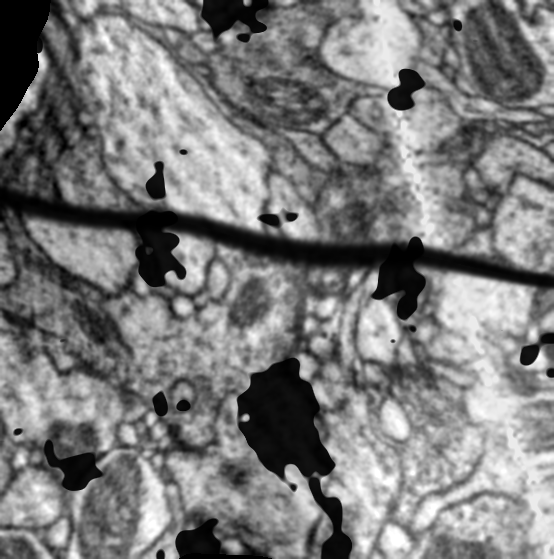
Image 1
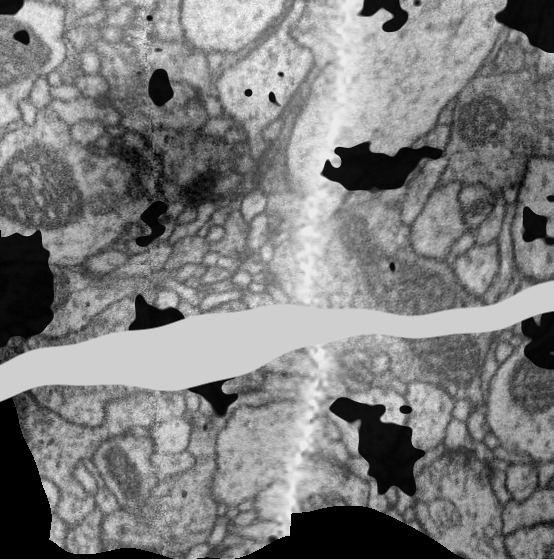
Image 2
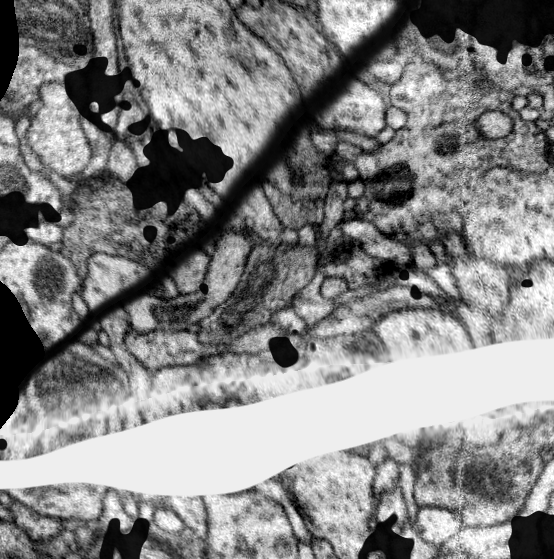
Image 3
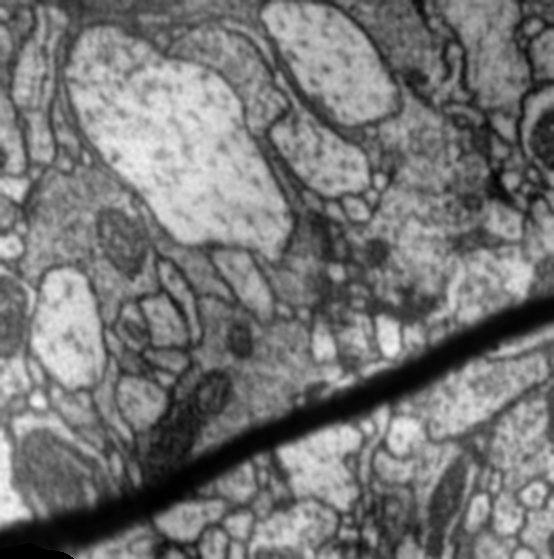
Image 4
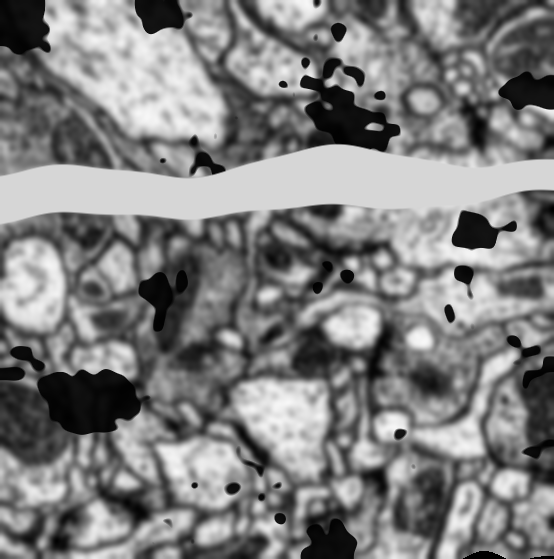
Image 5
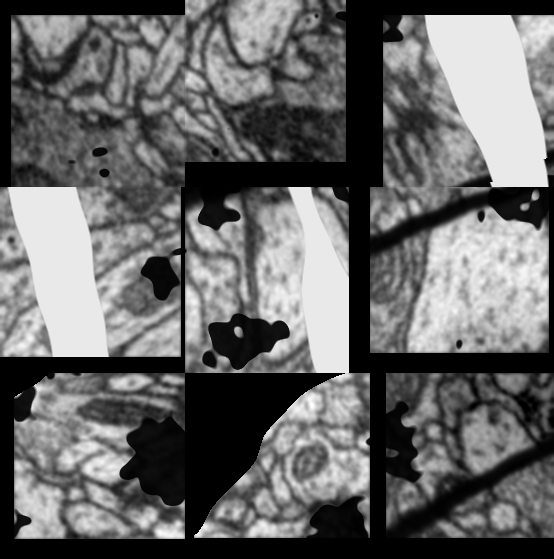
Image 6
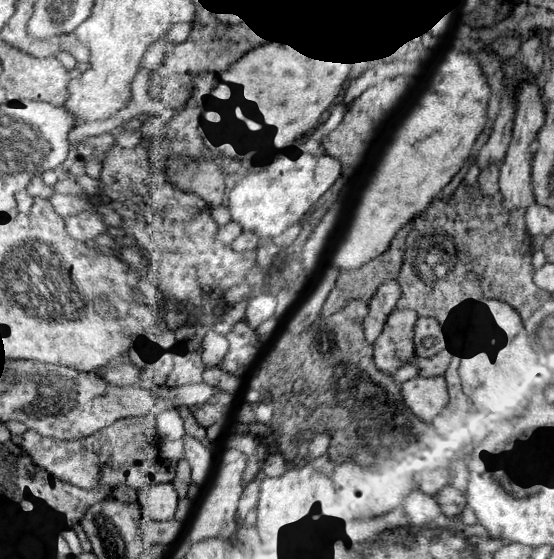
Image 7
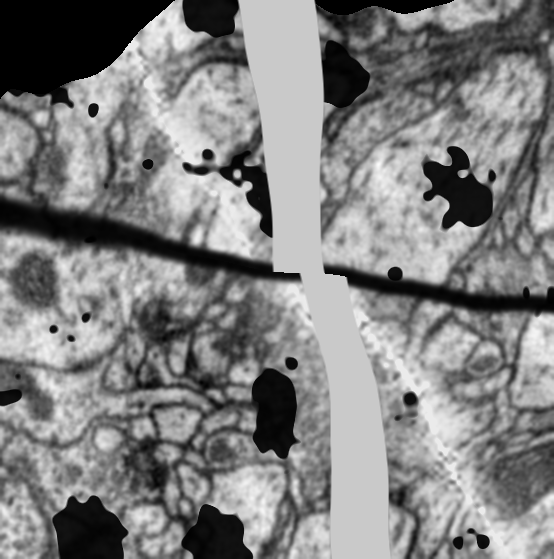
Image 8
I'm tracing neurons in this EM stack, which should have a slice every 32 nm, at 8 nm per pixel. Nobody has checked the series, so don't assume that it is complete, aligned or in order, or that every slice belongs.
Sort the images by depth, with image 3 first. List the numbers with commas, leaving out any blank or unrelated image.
3, 5, 1, 8, 4, 6, 7, 2

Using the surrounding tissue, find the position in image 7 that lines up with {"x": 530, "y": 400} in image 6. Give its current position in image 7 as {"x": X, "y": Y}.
{"x": 434, "y": 369}

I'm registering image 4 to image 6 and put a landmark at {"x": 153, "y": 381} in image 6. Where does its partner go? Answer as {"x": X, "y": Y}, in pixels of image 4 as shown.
{"x": 486, "y": 490}

